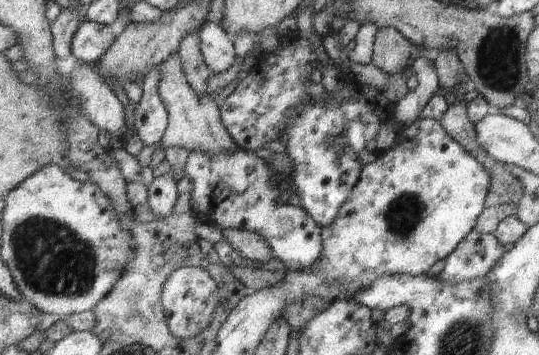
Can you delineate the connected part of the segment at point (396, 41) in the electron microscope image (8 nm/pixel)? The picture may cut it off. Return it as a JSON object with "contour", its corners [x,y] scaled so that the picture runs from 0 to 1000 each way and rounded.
{"contour":[[[703,79],[692,183],[724,211],[746,208],[788,152],[792,152],[790,138],[761,115],[738,82]]]}

